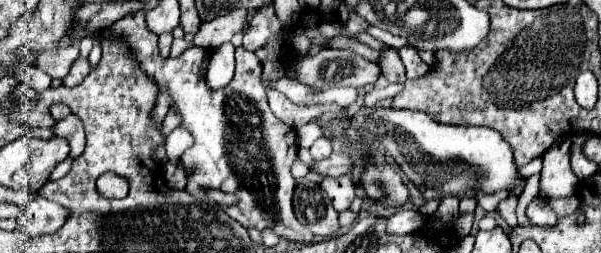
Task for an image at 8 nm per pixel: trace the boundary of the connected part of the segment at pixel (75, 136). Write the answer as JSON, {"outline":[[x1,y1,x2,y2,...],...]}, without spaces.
{"outline":[[69,114,67,118,55,122,53,134,59,138,65,138,71,146,71,156,79,158,85,150,85,131,81,120,75,114]]}

